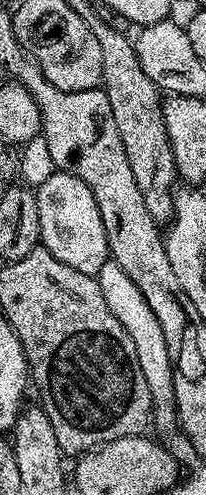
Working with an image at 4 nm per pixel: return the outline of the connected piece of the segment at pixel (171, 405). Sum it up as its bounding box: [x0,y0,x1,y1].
[102,274,178,432]

